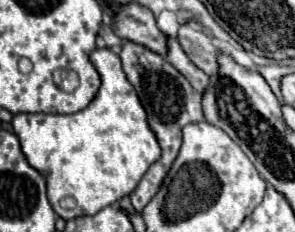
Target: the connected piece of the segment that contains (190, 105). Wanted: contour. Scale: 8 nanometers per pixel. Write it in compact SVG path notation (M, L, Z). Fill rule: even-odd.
M124 41L122 43L122 51L120 51L120 59L122 59L122 69L126 73L126 79L136 89L136 93L140 97L140 103L146 109L148 125L150 125L152 133L156 133L158 145L162 149L160 159L150 165L148 173L140 179L136 189L130 193L130 201L134 205L134 209L138 213L142 213L144 205L160 189L164 175L168 173L172 161L176 159L176 155L180 151L180 145L182 145L182 127L188 125L188 123L196 123L196 121L204 119L202 105L200 105L202 95L196 93L196 89L188 83L188 79L178 69L174 69L162 55L152 53L144 45L138 45L138 43L132 43L132 41Z

